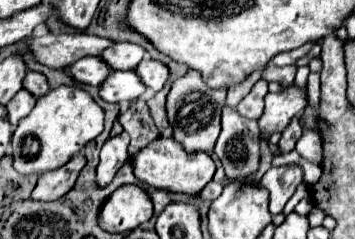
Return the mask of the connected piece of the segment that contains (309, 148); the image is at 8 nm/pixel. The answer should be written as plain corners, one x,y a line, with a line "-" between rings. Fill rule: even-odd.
305,132
303,136
301,136
301,140
297,142
297,152
303,156
303,158
307,158
307,160
311,160
313,164
321,164
321,144
319,144
321,140
319,140
319,136
315,134
315,132

